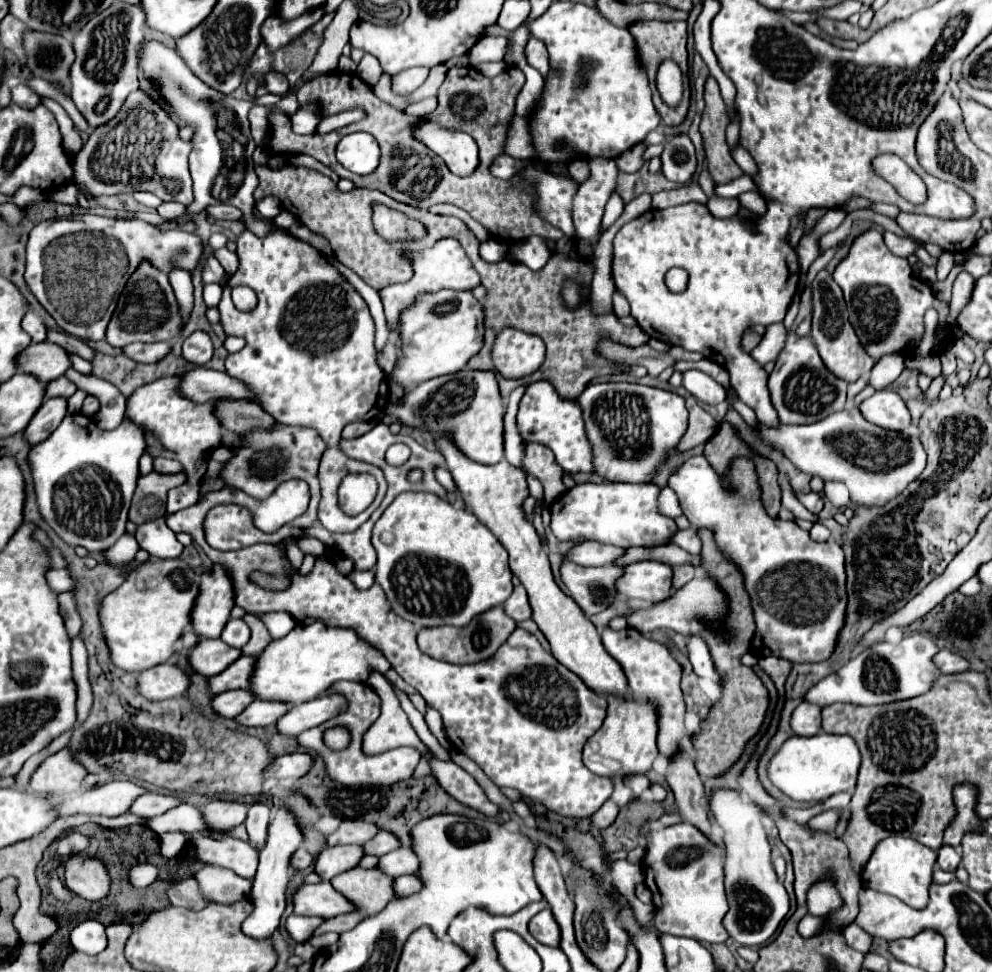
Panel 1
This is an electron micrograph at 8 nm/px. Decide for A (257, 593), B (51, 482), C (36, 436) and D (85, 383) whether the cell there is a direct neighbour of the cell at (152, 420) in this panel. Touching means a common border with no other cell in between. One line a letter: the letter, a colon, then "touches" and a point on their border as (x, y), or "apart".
A: touches (186, 507)
B: touches (134, 421)
C: apart
D: touches (125, 407)

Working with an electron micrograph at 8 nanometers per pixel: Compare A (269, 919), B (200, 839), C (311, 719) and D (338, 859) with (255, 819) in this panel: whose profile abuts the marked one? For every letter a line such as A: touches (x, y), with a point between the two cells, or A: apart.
A: touches (266, 833)
B: touches (252, 846)
C: apart
D: apart

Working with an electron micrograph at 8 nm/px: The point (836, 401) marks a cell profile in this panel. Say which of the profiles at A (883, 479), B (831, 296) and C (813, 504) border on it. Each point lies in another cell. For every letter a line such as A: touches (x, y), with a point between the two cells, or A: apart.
A: touches (815, 421)
B: touches (824, 363)
C: apart

